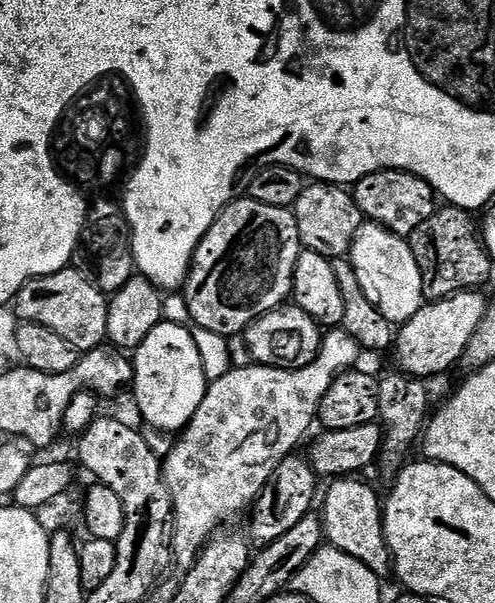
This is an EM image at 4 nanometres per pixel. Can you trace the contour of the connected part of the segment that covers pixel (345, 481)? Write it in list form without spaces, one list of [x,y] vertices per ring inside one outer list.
[[[343,476],[327,490],[327,499],[323,502],[323,523],[325,538],[335,549],[353,556],[365,564],[376,576],[390,575],[393,570],[391,549],[383,527],[383,508],[381,494],[367,482],[358,482],[355,476]]]

